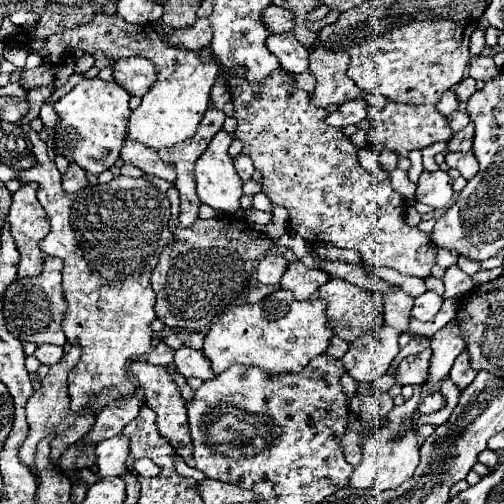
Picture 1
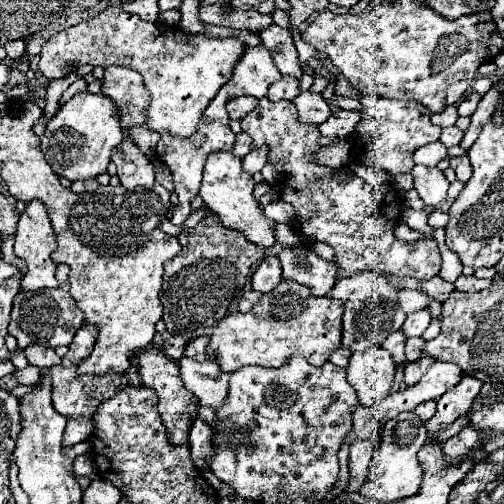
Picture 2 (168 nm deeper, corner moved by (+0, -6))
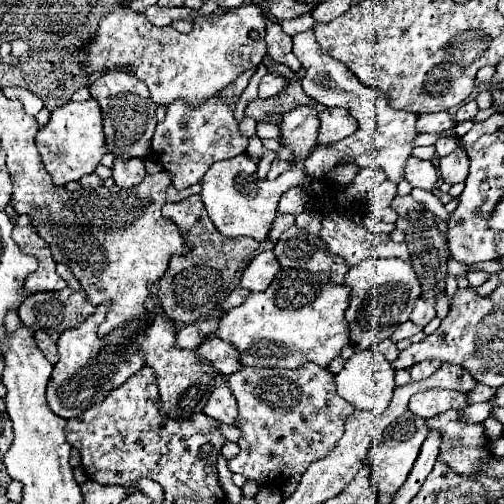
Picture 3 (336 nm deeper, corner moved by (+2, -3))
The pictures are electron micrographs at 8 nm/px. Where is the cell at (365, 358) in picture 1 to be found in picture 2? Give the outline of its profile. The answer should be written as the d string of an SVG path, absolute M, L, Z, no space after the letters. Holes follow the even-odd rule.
M381 345L373 347L365 353L353 353L349 359L349 365L347 365L347 381L353 385L361 405L373 405L373 403L385 399L389 395L393 375L395 375L395 361L389 355L389 351L383 349Z

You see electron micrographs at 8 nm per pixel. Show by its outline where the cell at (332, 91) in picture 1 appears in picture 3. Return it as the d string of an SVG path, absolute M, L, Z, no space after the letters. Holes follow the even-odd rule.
M301 106L283 116L279 124L279 142L291 148L293 158L307 158L317 144L317 112L311 106Z

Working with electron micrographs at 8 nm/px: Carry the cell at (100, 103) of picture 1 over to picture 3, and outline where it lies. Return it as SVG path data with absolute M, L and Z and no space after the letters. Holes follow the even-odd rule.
M89 98L87 102L67 102L59 106L51 114L51 120L37 132L37 148L55 186L65 186L67 182L95 172L101 158L107 154L99 104Z

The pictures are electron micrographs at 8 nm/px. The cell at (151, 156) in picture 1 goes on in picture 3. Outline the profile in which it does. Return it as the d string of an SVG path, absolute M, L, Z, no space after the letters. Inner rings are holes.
M133 158L133 160L115 160L113 166L113 180L117 186L121 188L131 188L135 184L139 184L145 178L145 166L141 158Z

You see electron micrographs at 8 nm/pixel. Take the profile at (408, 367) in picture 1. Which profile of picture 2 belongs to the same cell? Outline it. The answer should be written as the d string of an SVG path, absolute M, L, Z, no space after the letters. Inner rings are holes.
M421 357L421 359L417 359L417 361L413 361L413 363L407 363L405 365L405 383L411 387L413 383L419 383L419 379L421 379L421 375L427 371L427 367L433 363L433 359L429 359L429 357Z

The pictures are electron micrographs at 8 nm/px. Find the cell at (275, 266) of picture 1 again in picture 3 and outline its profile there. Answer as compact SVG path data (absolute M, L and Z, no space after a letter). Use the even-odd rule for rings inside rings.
M261 252L245 268L241 276L241 286L251 292L263 292L271 284L277 272L279 272L279 262L275 260L275 254Z

